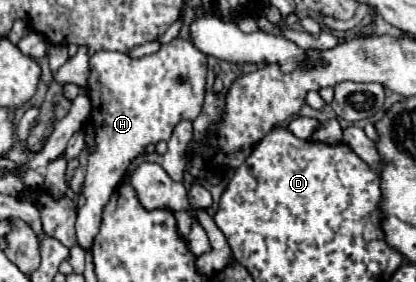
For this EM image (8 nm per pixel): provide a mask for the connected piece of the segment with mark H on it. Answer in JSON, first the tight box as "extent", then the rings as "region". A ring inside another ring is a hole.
{"extent":[76,37,206,249],"region":[[[180,37],[140,59],[112,51],[98,51],[90,57],[88,95],[92,101],[90,125],[96,131],[96,149],[90,153],[86,167],[86,205],[78,209],[76,219],[76,243],[82,249],[92,247],[92,239],[100,229],[102,211],[120,185],[130,161],[142,155],[148,145],[168,141],[180,121],[194,121],[198,117],[206,93],[206,73],[206,55],[196,51],[188,39]]]}

